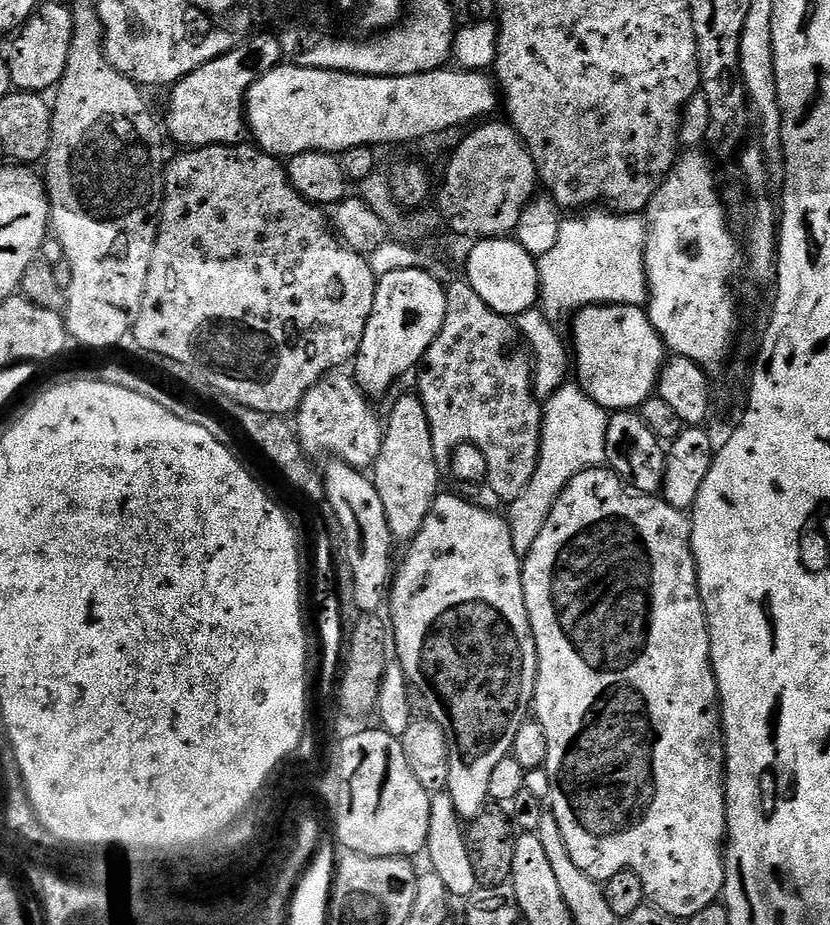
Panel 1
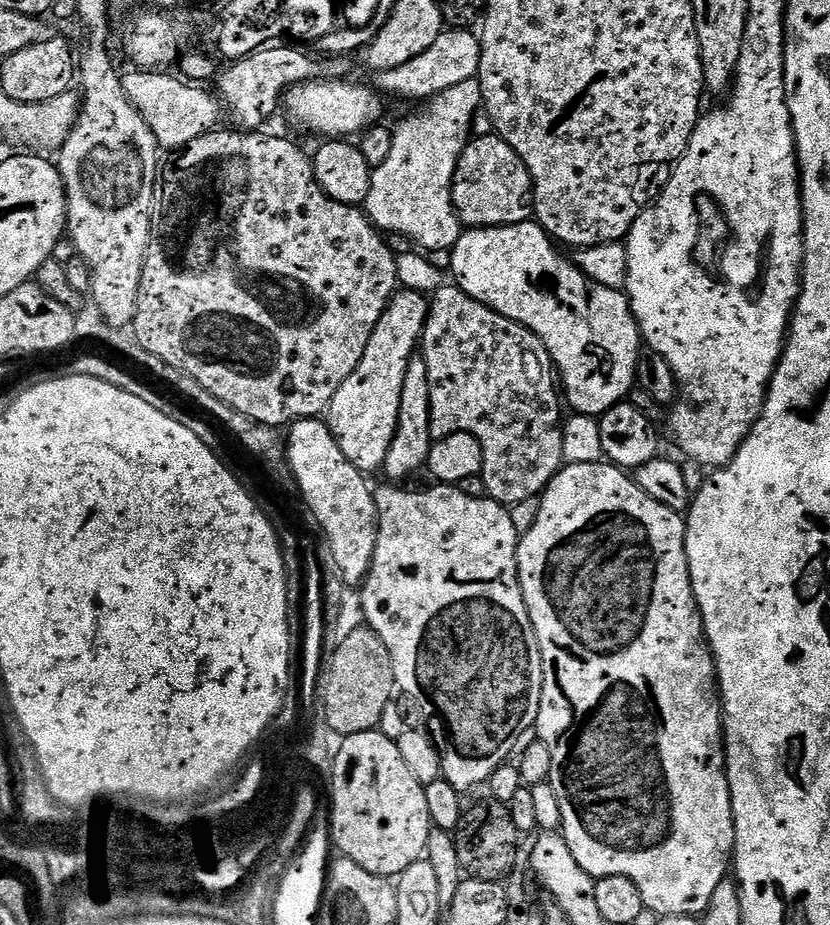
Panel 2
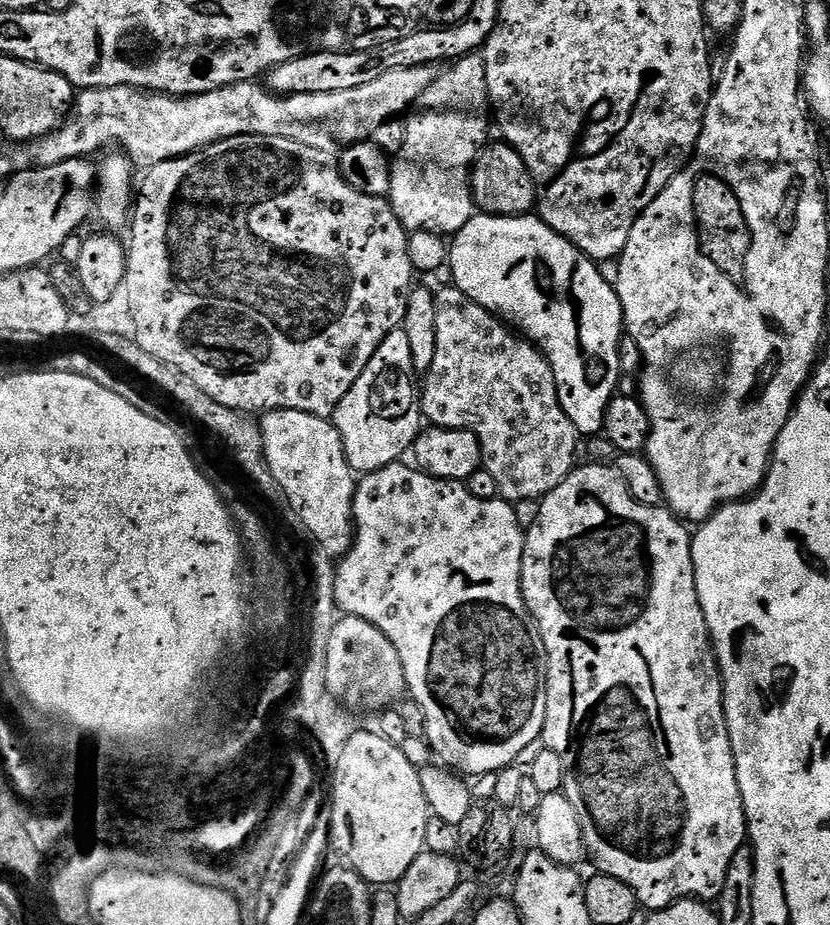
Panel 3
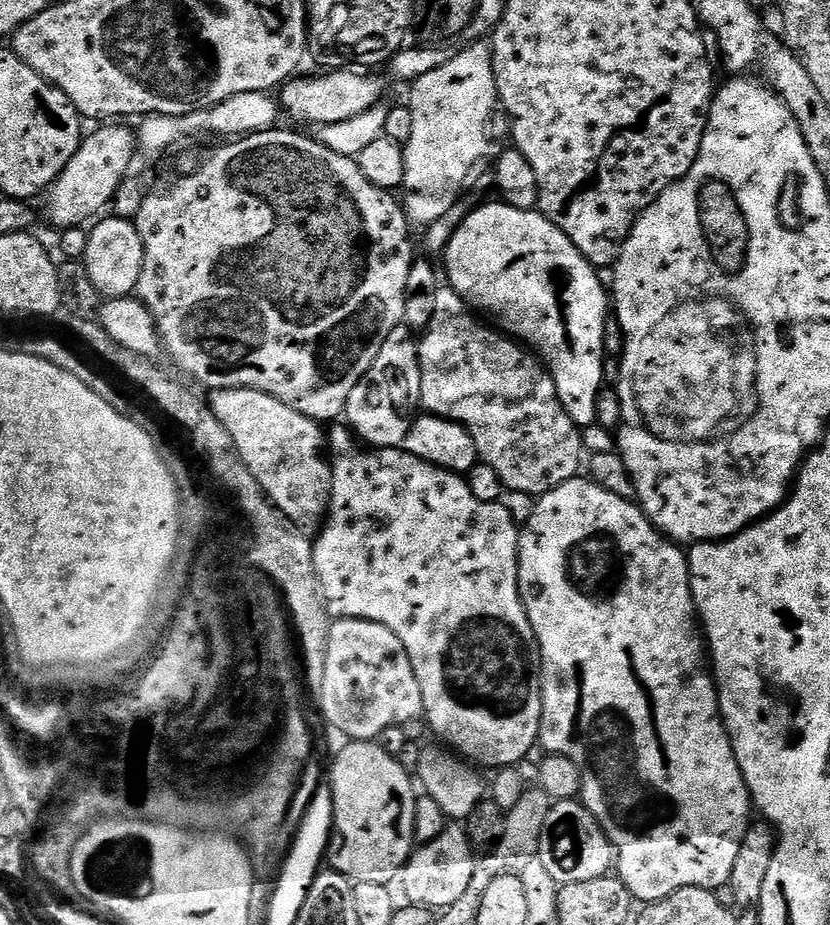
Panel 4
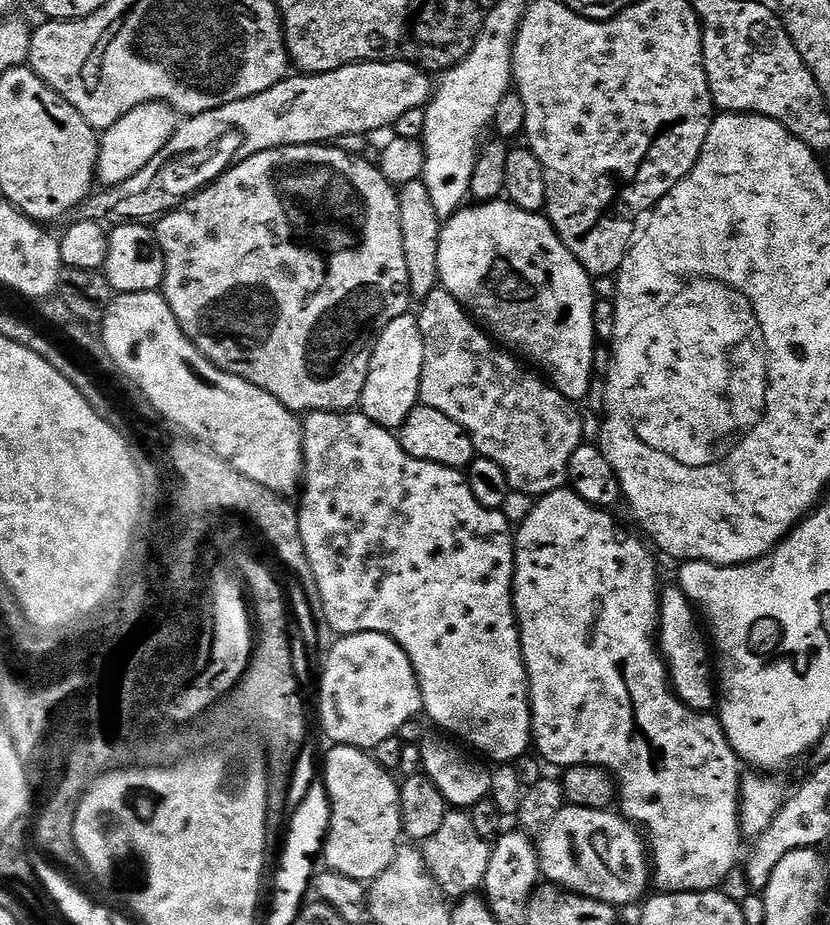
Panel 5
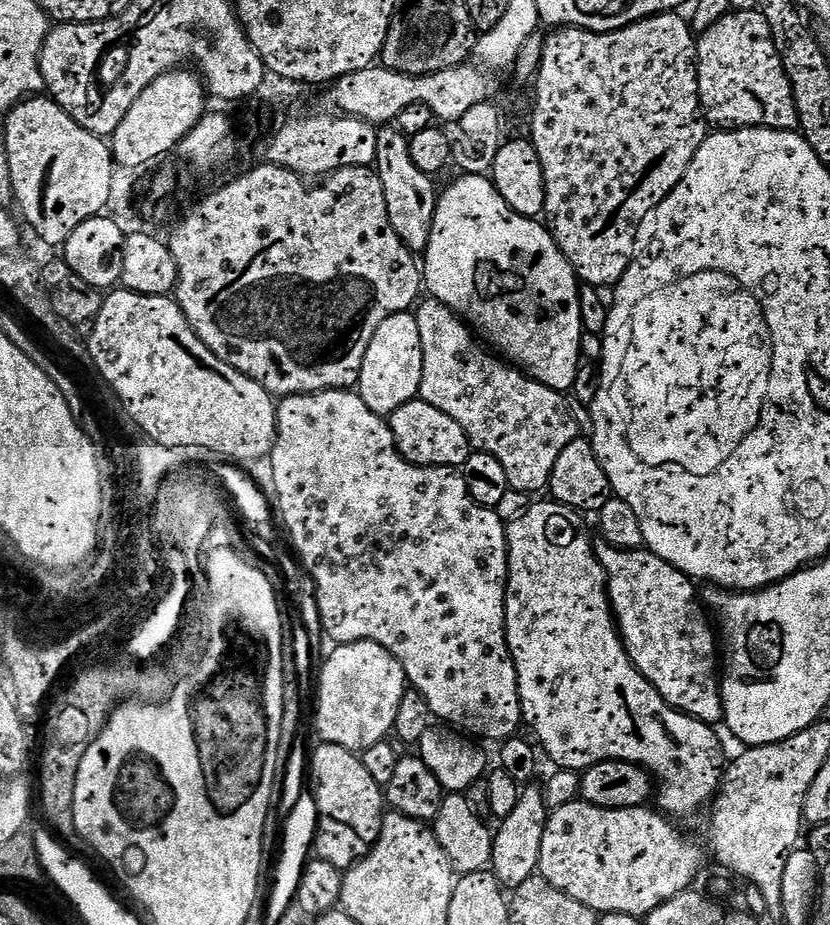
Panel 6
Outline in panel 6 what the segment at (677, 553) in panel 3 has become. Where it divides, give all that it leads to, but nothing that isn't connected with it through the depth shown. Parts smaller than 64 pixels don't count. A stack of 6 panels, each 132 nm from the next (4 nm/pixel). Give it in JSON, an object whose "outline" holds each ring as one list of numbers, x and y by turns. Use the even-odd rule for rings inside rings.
{"outline":[[545,498,506,524,506,638,516,667,523,723,532,727,531,735,538,741,543,755,556,763,557,769,571,768,581,773,592,764,607,760,640,764,658,781,661,813,677,821,696,816,716,799,726,771,724,748,716,737,717,729,670,707,661,698,660,690,648,683,634,666,620,639,612,603,608,600,608,574,600,564,597,549,592,549,584,520,576,509]]}

